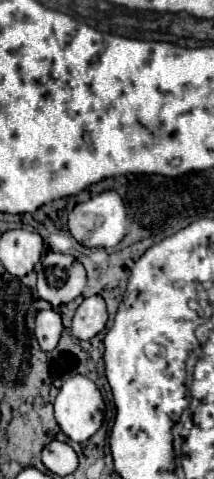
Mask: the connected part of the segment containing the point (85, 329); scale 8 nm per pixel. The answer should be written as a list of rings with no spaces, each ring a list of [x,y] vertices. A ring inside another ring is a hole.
[[[100,295],[88,297],[80,303],[80,307],[72,317],[72,335],[82,341],[92,339],[106,327],[106,321],[108,321],[108,313],[104,299]]]

